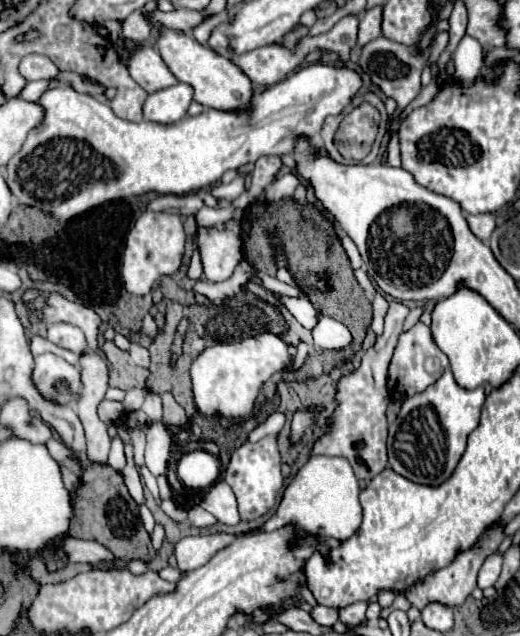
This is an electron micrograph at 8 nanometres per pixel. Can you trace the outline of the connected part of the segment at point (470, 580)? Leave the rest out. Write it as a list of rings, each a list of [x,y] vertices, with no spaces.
[[[503,529],[483,533],[483,535],[479,537],[479,541],[477,541],[475,547],[471,547],[471,549],[467,549],[467,551],[461,551],[449,567],[443,567],[441,571],[435,571],[433,575],[427,575],[425,579],[417,581],[413,587],[409,587],[409,589],[405,591],[405,597],[407,597],[409,603],[411,603],[413,607],[417,607],[419,611],[421,611],[423,607],[427,607],[429,603],[445,603],[445,607],[463,605],[465,599],[471,595],[471,591],[473,591],[475,585],[477,585],[477,573],[479,573],[479,569],[481,569],[483,559],[485,559],[489,553],[493,553],[493,551],[501,545],[501,541],[503,541]]]

